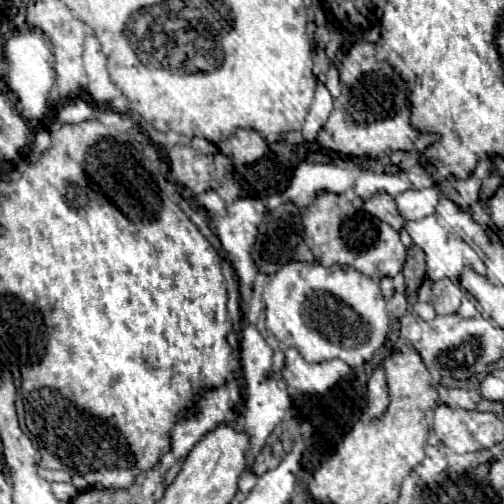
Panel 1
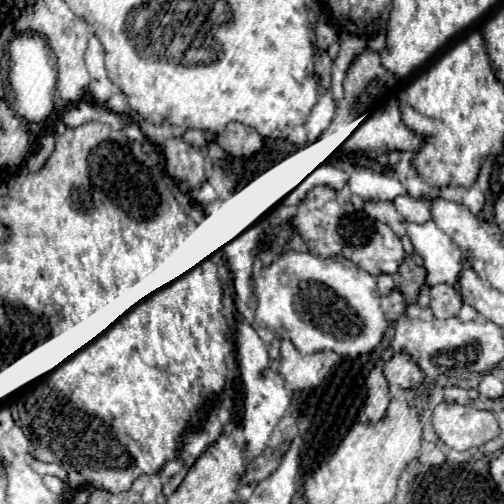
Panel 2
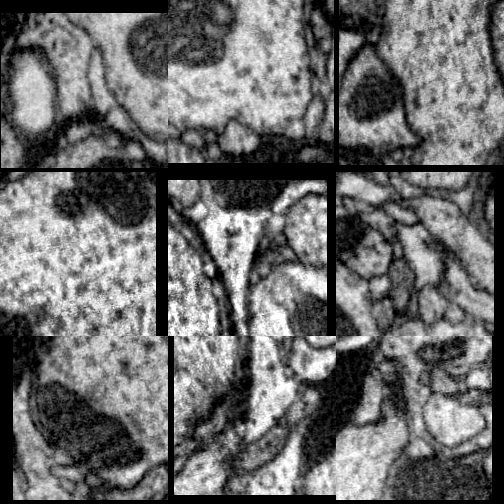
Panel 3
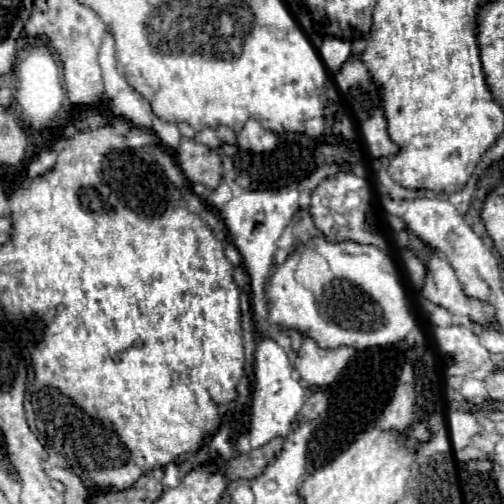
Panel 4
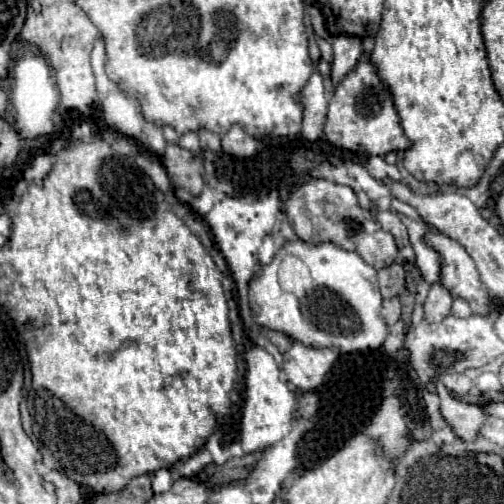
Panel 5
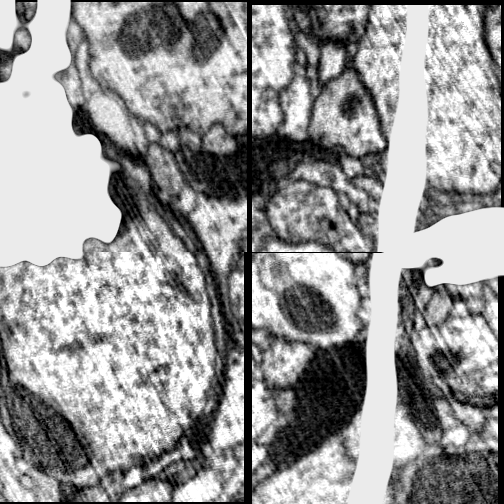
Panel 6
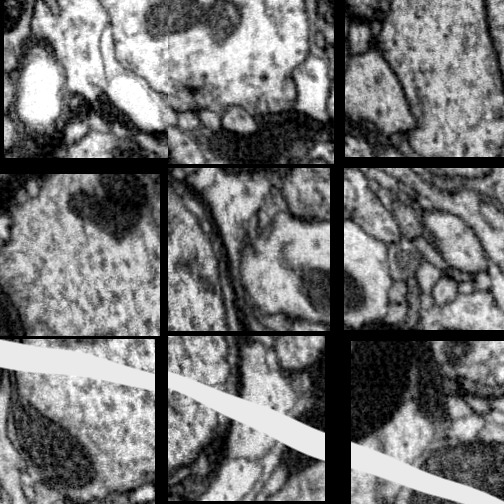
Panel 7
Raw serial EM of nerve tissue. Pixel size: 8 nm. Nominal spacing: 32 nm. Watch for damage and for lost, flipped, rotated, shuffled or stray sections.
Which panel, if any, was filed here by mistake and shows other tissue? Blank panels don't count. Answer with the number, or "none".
none

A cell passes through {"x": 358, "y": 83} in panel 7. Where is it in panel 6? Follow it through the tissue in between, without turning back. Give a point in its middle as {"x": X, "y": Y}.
{"x": 343, "y": 115}

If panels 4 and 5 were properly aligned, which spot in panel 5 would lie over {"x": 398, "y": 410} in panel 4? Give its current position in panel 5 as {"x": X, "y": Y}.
{"x": 385, "y": 415}

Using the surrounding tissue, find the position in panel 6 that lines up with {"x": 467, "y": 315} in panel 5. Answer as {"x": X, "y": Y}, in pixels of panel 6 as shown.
{"x": 468, "y": 317}

